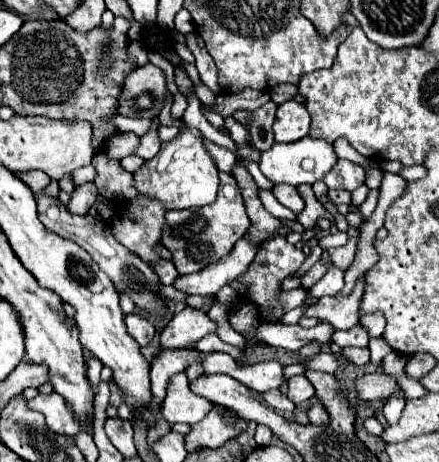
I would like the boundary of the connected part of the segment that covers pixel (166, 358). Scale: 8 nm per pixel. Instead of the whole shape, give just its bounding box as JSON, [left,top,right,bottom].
[151,350,199,406]

